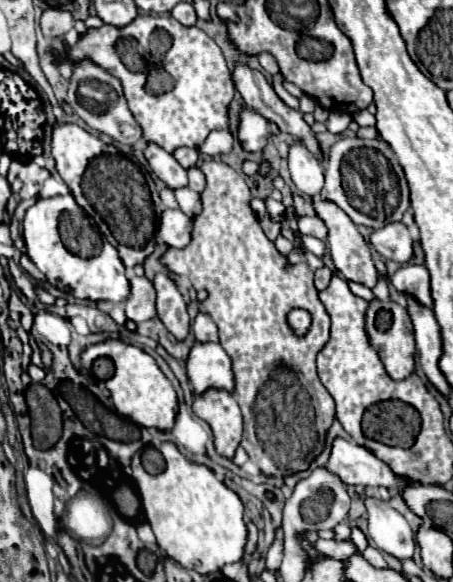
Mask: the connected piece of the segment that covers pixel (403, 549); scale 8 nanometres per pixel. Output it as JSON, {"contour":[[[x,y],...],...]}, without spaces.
{"contour":[[[377,497],[365,499],[365,505],[369,511],[369,535],[375,547],[401,561],[413,559],[415,541],[405,517]]]}

